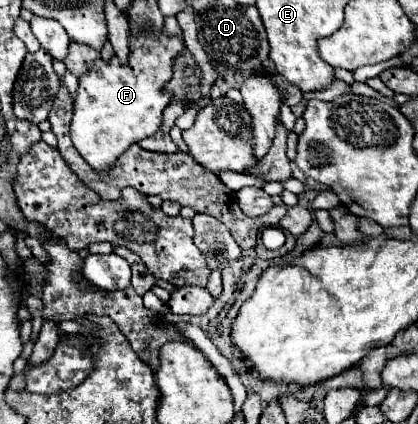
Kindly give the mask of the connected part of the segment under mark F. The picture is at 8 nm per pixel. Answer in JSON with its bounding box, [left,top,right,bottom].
[70,29,184,173]

